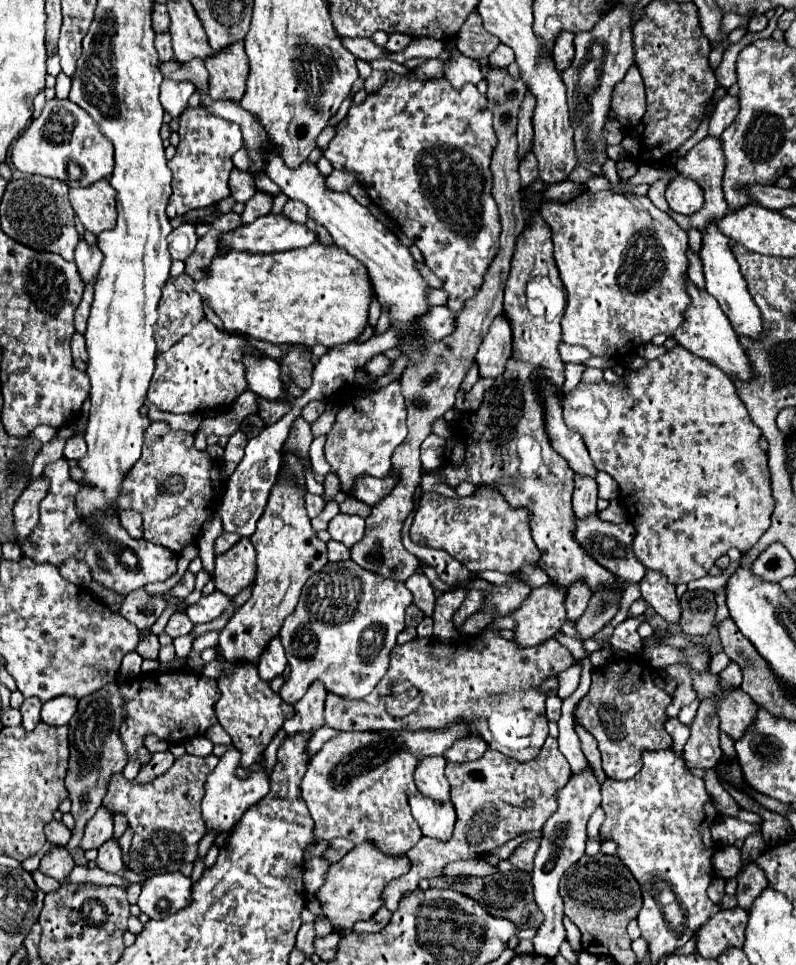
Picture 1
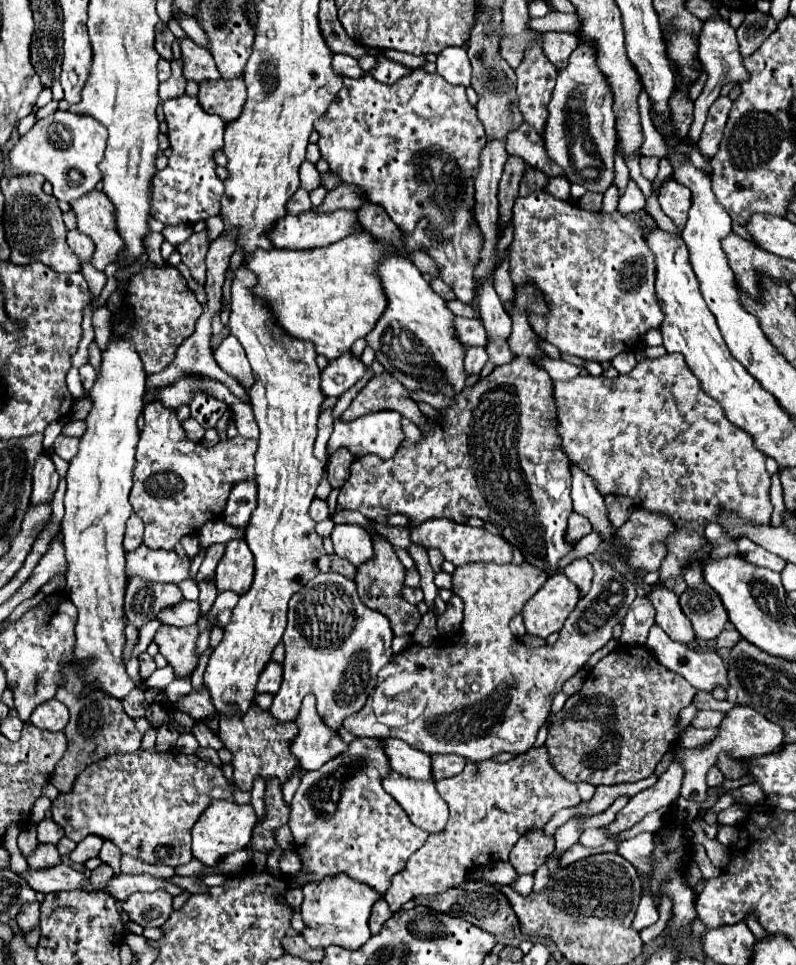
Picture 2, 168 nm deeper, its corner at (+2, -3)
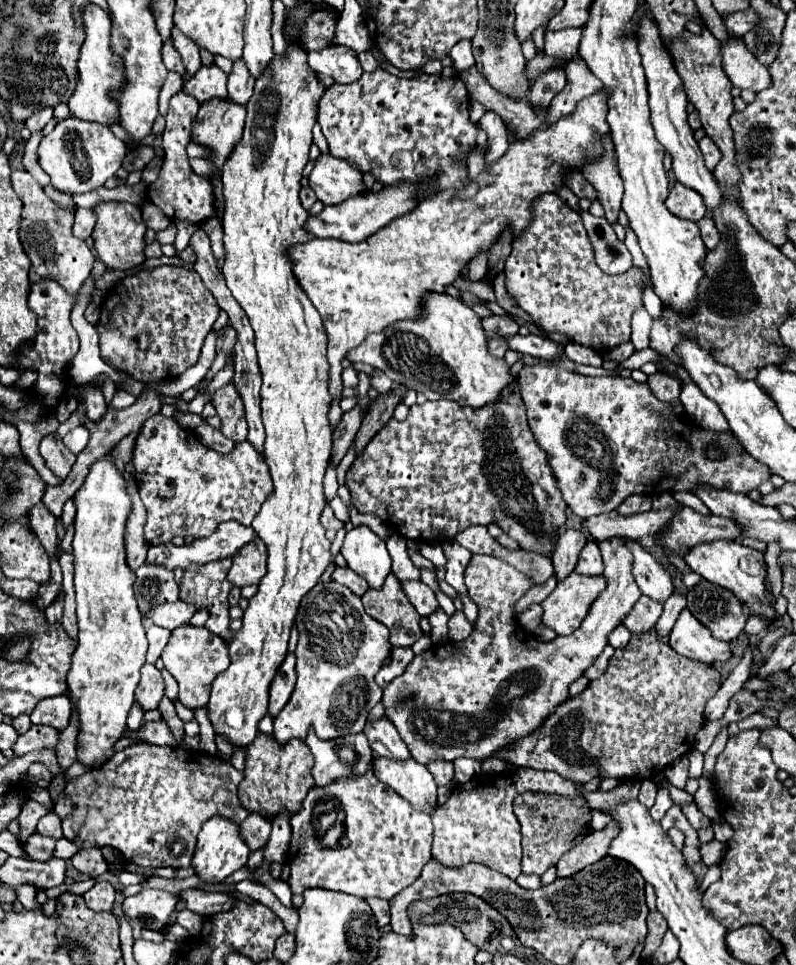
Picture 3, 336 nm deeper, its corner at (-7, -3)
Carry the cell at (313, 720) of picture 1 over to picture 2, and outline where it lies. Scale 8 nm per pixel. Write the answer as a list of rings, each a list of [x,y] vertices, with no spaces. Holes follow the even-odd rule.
[[[313,695],[303,699],[295,723],[299,733],[291,745],[291,751],[299,759],[303,771],[317,771],[317,767],[323,767],[329,759],[345,753],[347,743],[343,743],[335,731],[321,723]]]

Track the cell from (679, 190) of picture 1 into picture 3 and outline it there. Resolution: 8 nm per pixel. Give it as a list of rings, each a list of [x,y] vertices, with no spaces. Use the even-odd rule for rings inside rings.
[[[676,183],[670,189],[670,195],[666,199],[666,207],[688,221],[700,221],[706,215],[706,207],[702,207],[702,197],[690,189],[690,187],[682,187],[682,183]]]

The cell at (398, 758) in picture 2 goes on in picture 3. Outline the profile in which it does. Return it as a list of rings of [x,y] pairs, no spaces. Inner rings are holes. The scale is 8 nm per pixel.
[[[378,719],[374,723],[368,723],[364,727],[364,735],[368,737],[368,743],[378,757],[408,761],[412,759],[412,753],[408,751],[408,745],[400,739],[396,727],[386,719]]]

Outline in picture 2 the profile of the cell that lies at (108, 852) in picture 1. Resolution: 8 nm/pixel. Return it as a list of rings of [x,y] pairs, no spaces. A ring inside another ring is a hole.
[[[103,863],[101,867],[97,867],[91,877],[89,877],[89,887],[85,887],[85,891],[103,891],[105,883],[109,883],[109,879],[113,877],[113,869]]]

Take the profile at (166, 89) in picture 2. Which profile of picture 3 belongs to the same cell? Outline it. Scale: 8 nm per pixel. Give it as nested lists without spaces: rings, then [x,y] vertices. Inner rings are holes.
[[[176,27],[172,29],[172,39],[174,39],[174,45],[176,45],[176,49],[178,49],[180,57],[182,57],[184,67],[186,67],[186,73],[182,75],[182,81],[186,81],[202,65],[200,55],[198,55],[198,45],[192,39],[188,39],[186,35],[182,35],[182,31],[178,31]]]

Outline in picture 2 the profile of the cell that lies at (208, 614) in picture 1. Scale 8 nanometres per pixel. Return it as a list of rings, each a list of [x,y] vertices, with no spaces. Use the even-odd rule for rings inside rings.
[[[183,599],[181,603],[177,603],[173,607],[167,607],[161,613],[157,613],[157,619],[163,625],[175,625],[175,627],[193,625],[199,619],[199,603]]]

